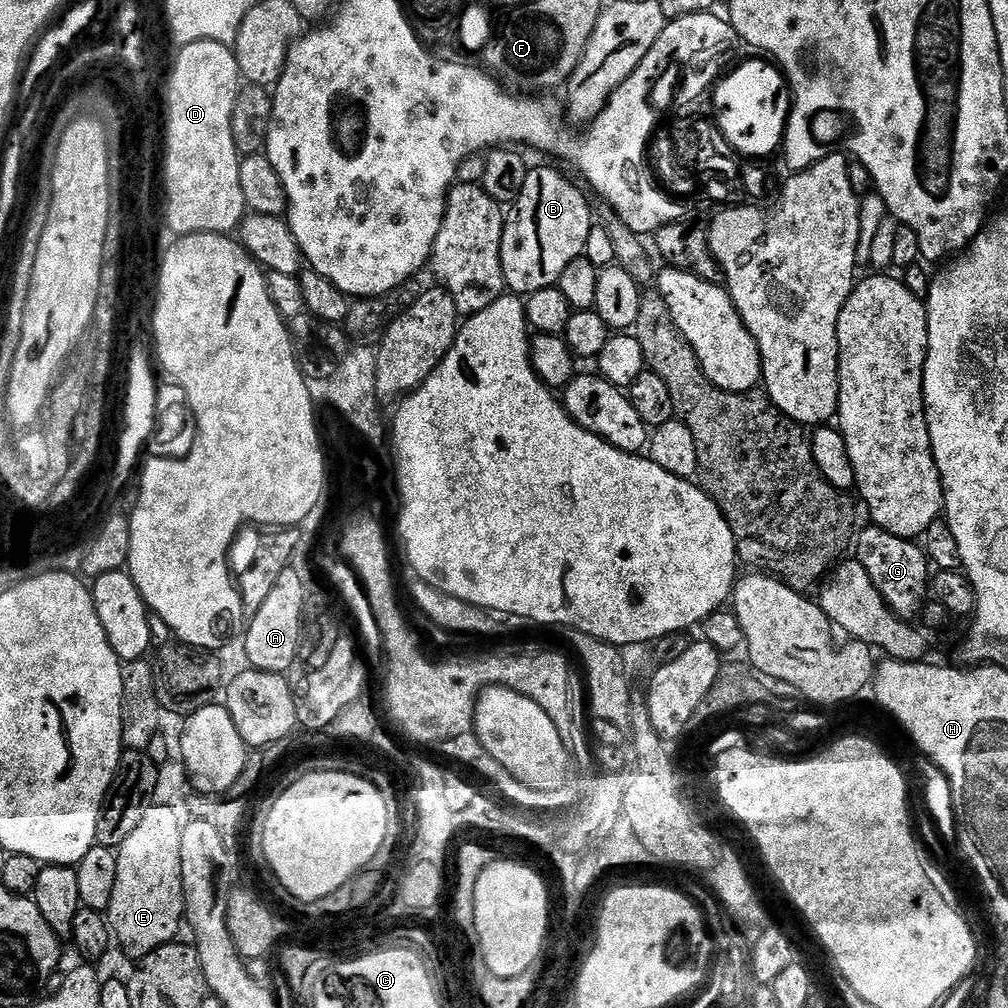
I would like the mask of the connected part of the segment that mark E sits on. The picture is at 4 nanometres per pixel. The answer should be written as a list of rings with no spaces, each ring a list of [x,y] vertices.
[[[167,802],[153,803],[146,816],[136,827],[134,834],[122,842],[116,852],[118,862],[118,878],[114,882],[114,898],[110,898],[110,906],[106,919],[111,927],[117,945],[124,947],[128,956],[143,958],[158,950],[163,944],[173,943],[180,932],[180,923],[186,920],[184,907],[184,887],[182,886],[182,830],[184,824],[180,820],[181,813]]]

